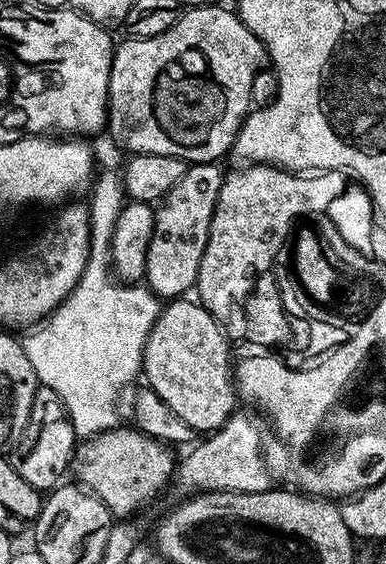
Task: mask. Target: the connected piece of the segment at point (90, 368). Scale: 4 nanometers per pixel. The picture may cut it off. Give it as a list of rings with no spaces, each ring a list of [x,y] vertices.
[[[99,135],[93,141],[93,157],[103,170],[98,170],[90,190],[89,212],[91,215],[91,250],[85,271],[73,287],[73,291],[65,298],[54,313],[46,321],[39,322],[30,330],[28,337],[22,338],[23,350],[33,363],[33,371],[40,385],[49,387],[61,395],[67,408],[67,418],[73,423],[76,438],[86,439],[103,433],[106,429],[116,428],[120,424],[119,413],[115,410],[115,400],[123,393],[123,388],[136,376],[140,376],[143,367],[143,348],[150,335],[150,329],[161,312],[160,298],[156,297],[146,284],[124,283],[113,276],[111,264],[111,240],[113,227],[121,215],[125,204],[123,174],[120,172],[121,161],[115,156],[121,153],[121,146],[110,135]]]

